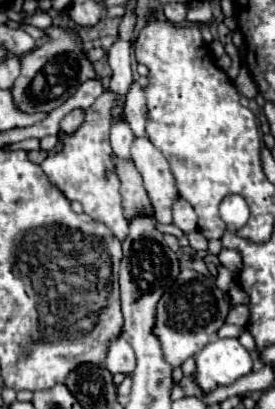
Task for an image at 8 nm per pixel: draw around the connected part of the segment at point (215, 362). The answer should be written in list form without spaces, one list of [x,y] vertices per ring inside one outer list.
[[[216,339],[208,343],[194,361],[194,381],[202,393],[210,393],[220,385],[230,385],[252,371],[252,357],[238,339]]]

